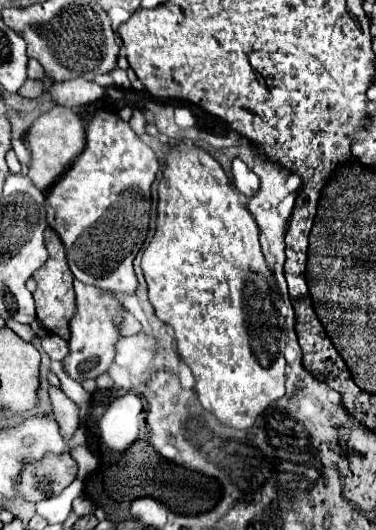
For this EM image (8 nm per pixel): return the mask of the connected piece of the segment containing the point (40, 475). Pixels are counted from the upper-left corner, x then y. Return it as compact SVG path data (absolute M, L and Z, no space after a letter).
M69 453L63 455L45 455L39 461L27 461L23 465L23 475L19 475L19 495L25 501L39 501L47 495L59 495L69 483L73 483L77 475L77 463L71 459Z

